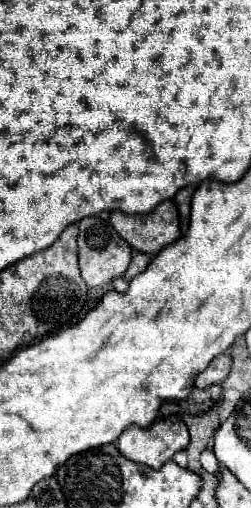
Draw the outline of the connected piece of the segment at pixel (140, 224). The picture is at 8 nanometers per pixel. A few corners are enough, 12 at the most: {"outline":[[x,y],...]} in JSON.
{"outline":[[178,209],[112,211],[110,225],[132,249],[158,255],[180,237]]}

